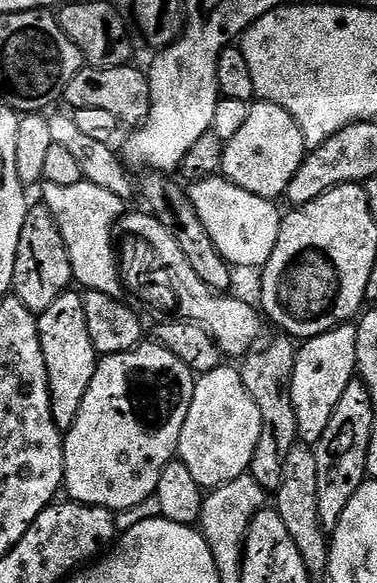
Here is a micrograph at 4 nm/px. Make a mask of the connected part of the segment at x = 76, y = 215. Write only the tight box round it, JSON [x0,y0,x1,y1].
[41,181,125,299]

